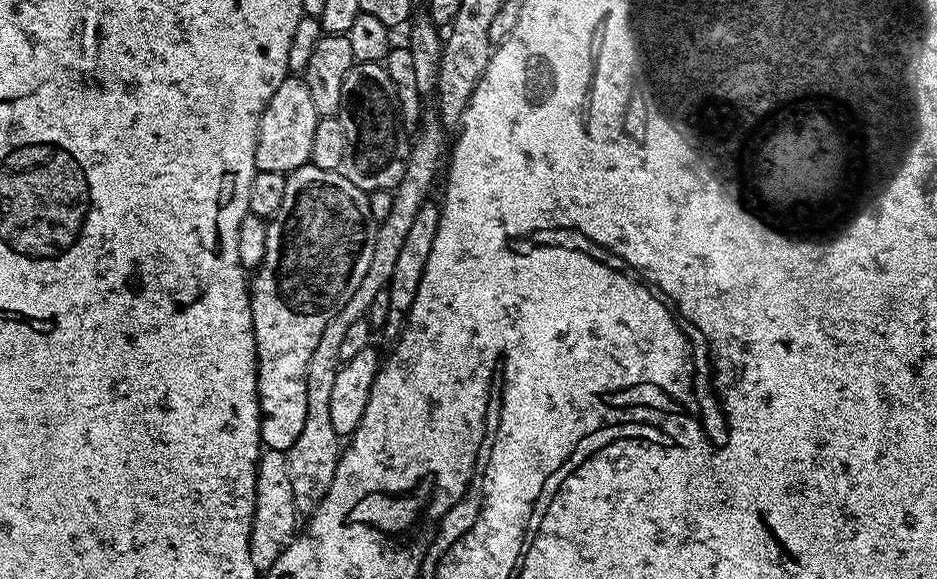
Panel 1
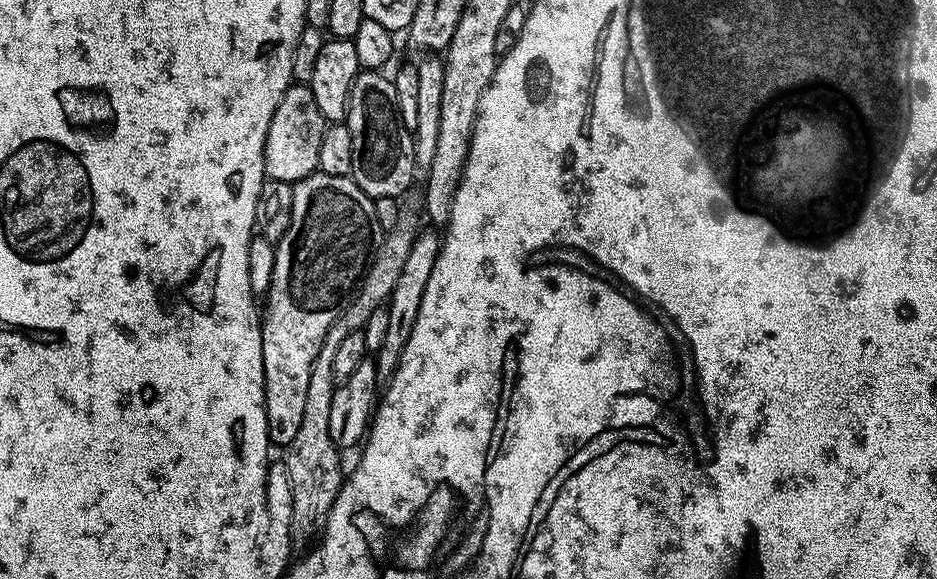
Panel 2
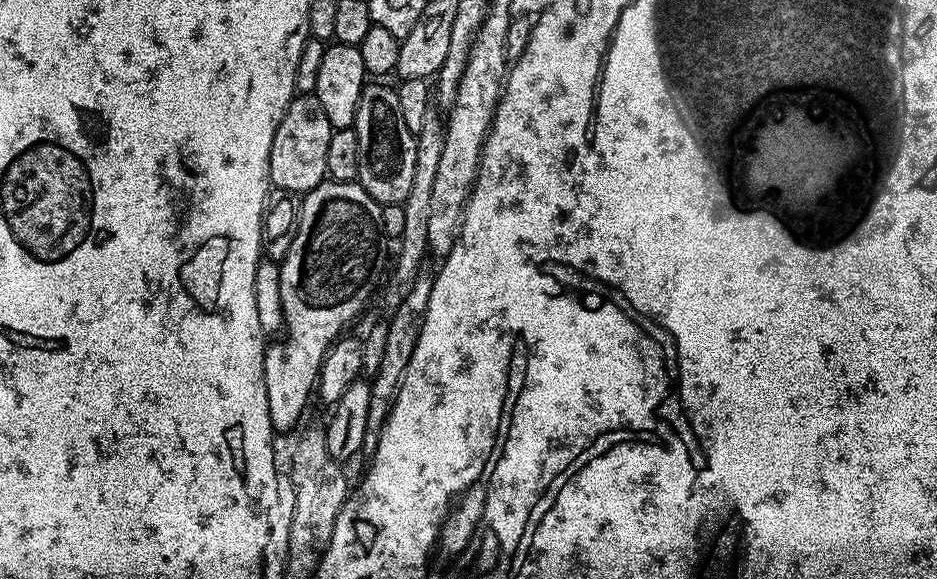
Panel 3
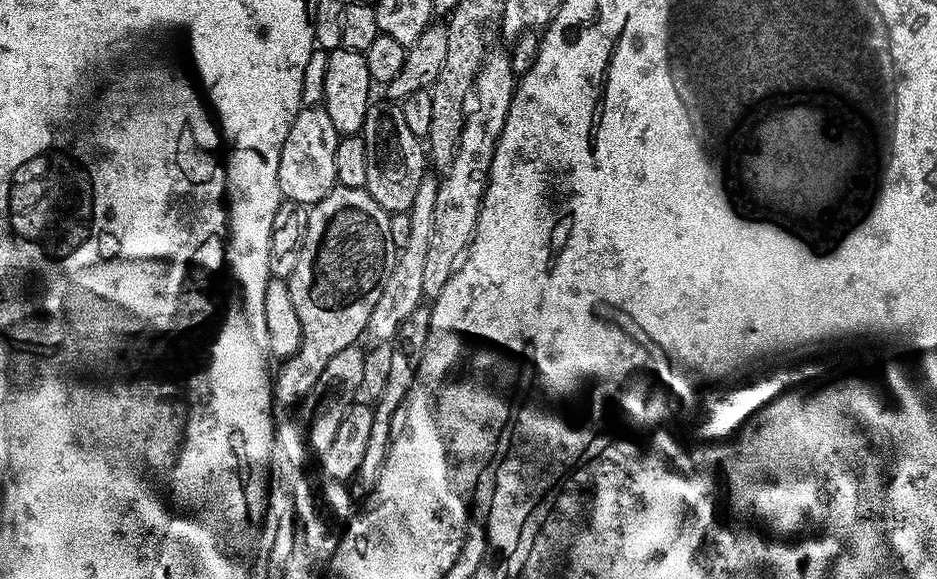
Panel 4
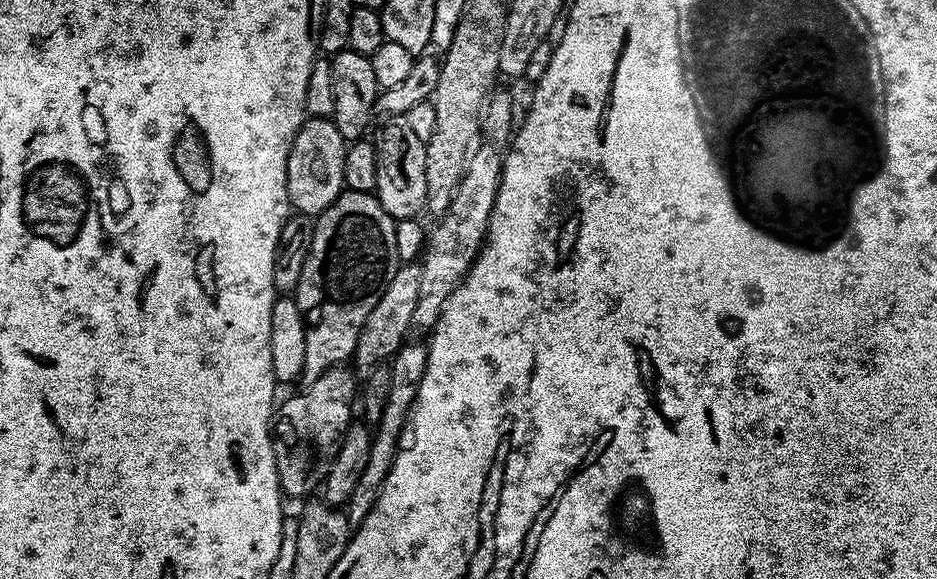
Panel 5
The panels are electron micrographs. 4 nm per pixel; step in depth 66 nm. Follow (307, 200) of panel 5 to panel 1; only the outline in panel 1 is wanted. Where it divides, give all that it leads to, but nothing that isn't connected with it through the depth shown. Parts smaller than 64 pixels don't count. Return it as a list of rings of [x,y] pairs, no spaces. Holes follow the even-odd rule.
[[[290,74],[274,90],[274,98],[265,106],[258,126],[256,143],[256,171],[289,173],[310,161],[310,146],[314,146],[314,130],[320,116],[314,110],[308,84],[299,75]]]

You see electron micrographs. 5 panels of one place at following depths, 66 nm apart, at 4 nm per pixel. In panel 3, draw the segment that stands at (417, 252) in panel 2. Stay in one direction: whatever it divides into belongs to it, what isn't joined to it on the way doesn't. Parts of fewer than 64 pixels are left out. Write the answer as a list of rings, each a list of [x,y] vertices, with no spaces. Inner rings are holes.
[[[421,270],[414,286],[410,286],[410,294],[391,313],[392,318],[387,321],[386,350],[383,351],[382,364],[378,367],[370,383],[370,411],[366,417],[366,438],[362,449],[363,455],[370,458],[378,446],[378,438],[382,434],[382,426],[388,422],[388,415],[392,413],[392,403],[400,389],[402,378],[406,374],[406,366],[410,366],[410,354],[414,354],[414,346],[418,346],[418,334],[422,330],[422,322],[426,318],[426,306],[430,306],[430,290],[432,289],[433,273]]]

